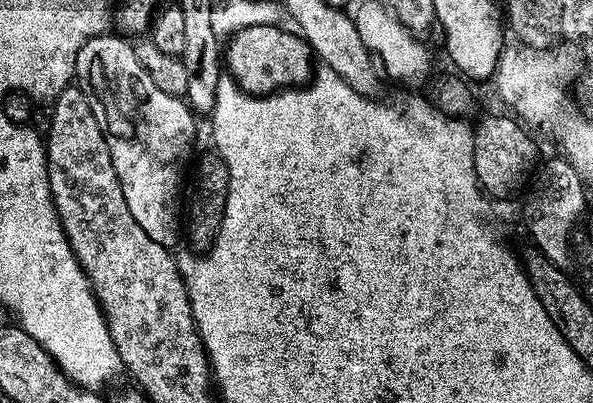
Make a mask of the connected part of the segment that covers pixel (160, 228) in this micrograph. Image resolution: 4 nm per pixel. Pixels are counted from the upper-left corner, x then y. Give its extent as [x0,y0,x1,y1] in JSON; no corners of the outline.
[73,35,197,246]

